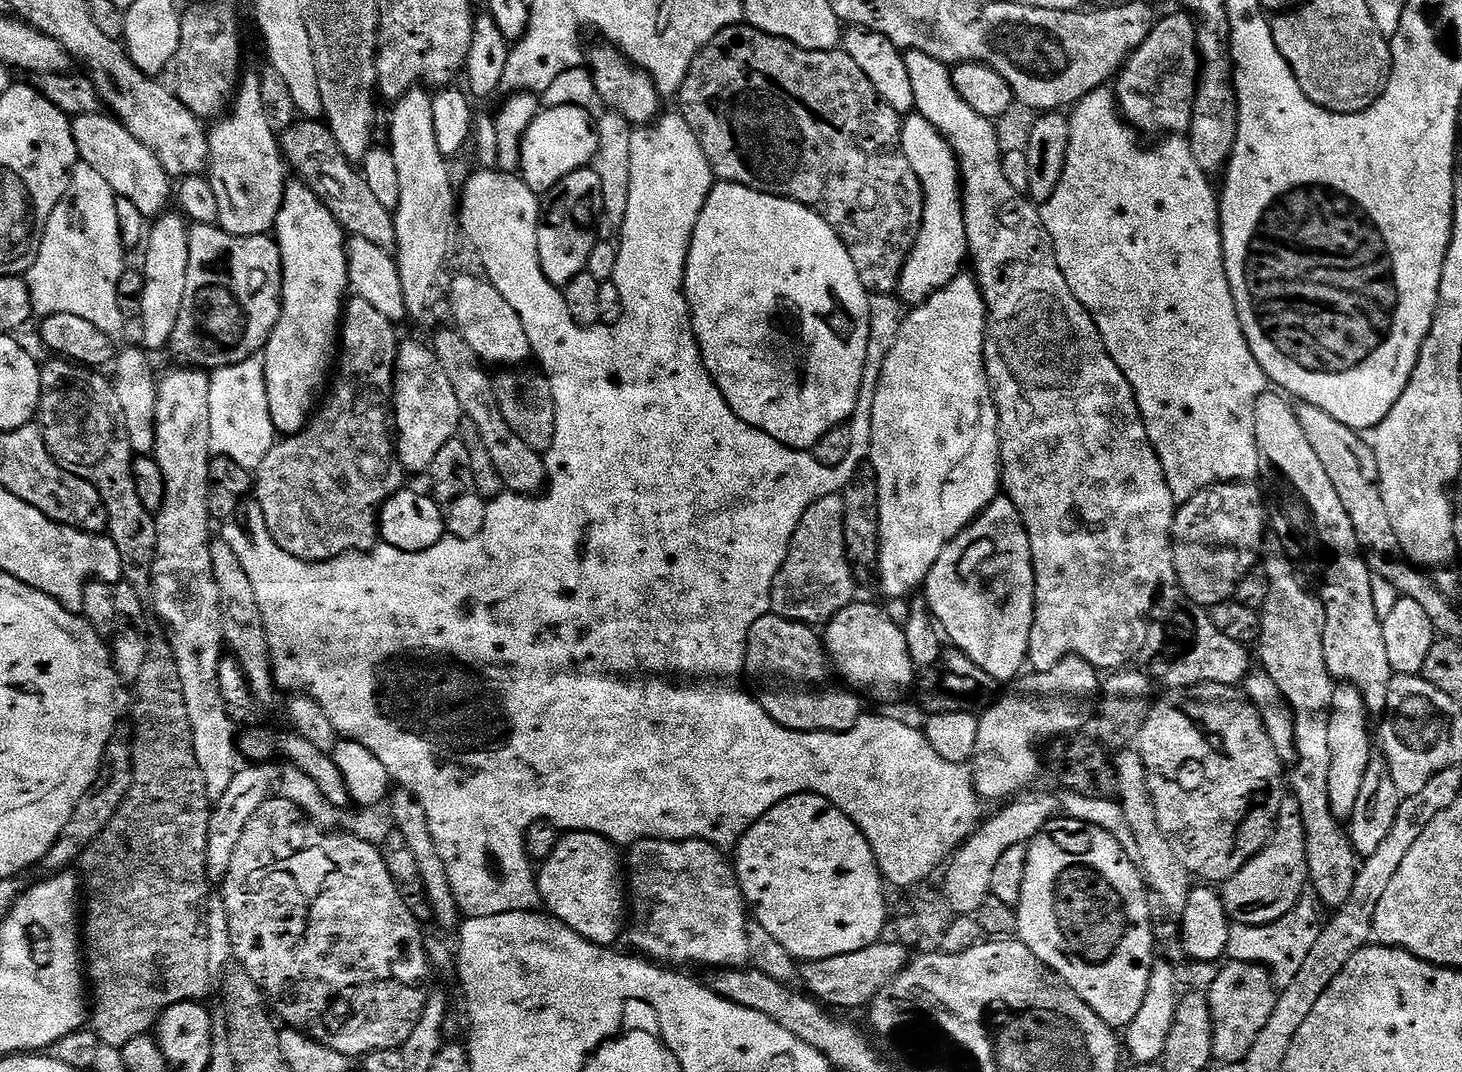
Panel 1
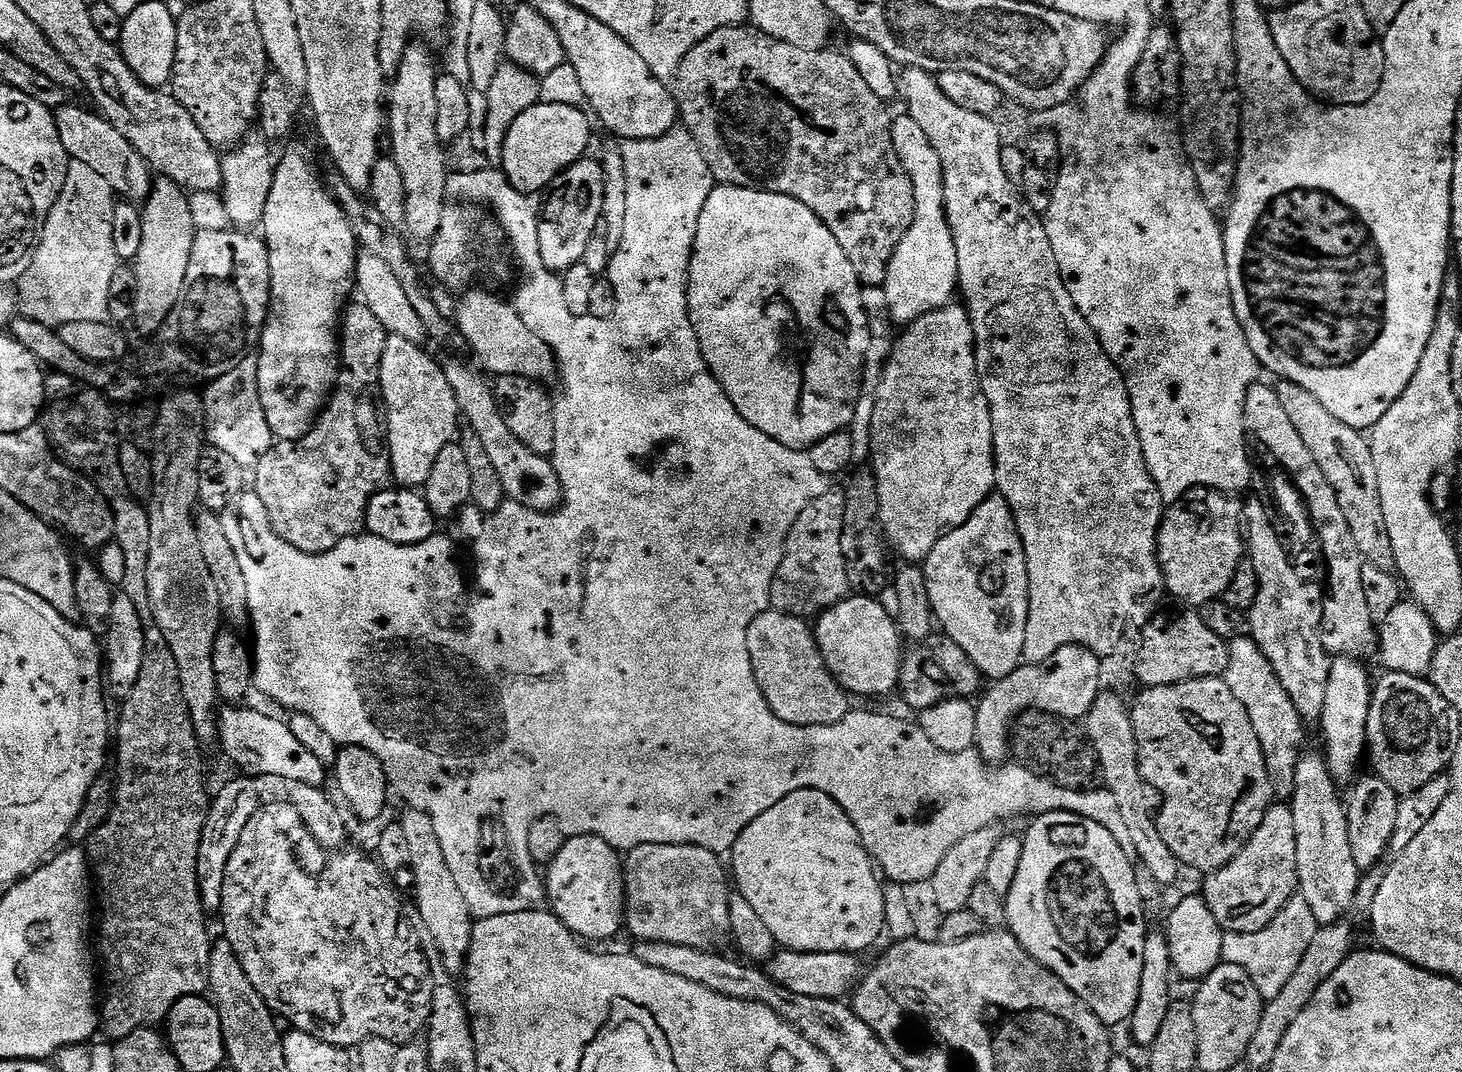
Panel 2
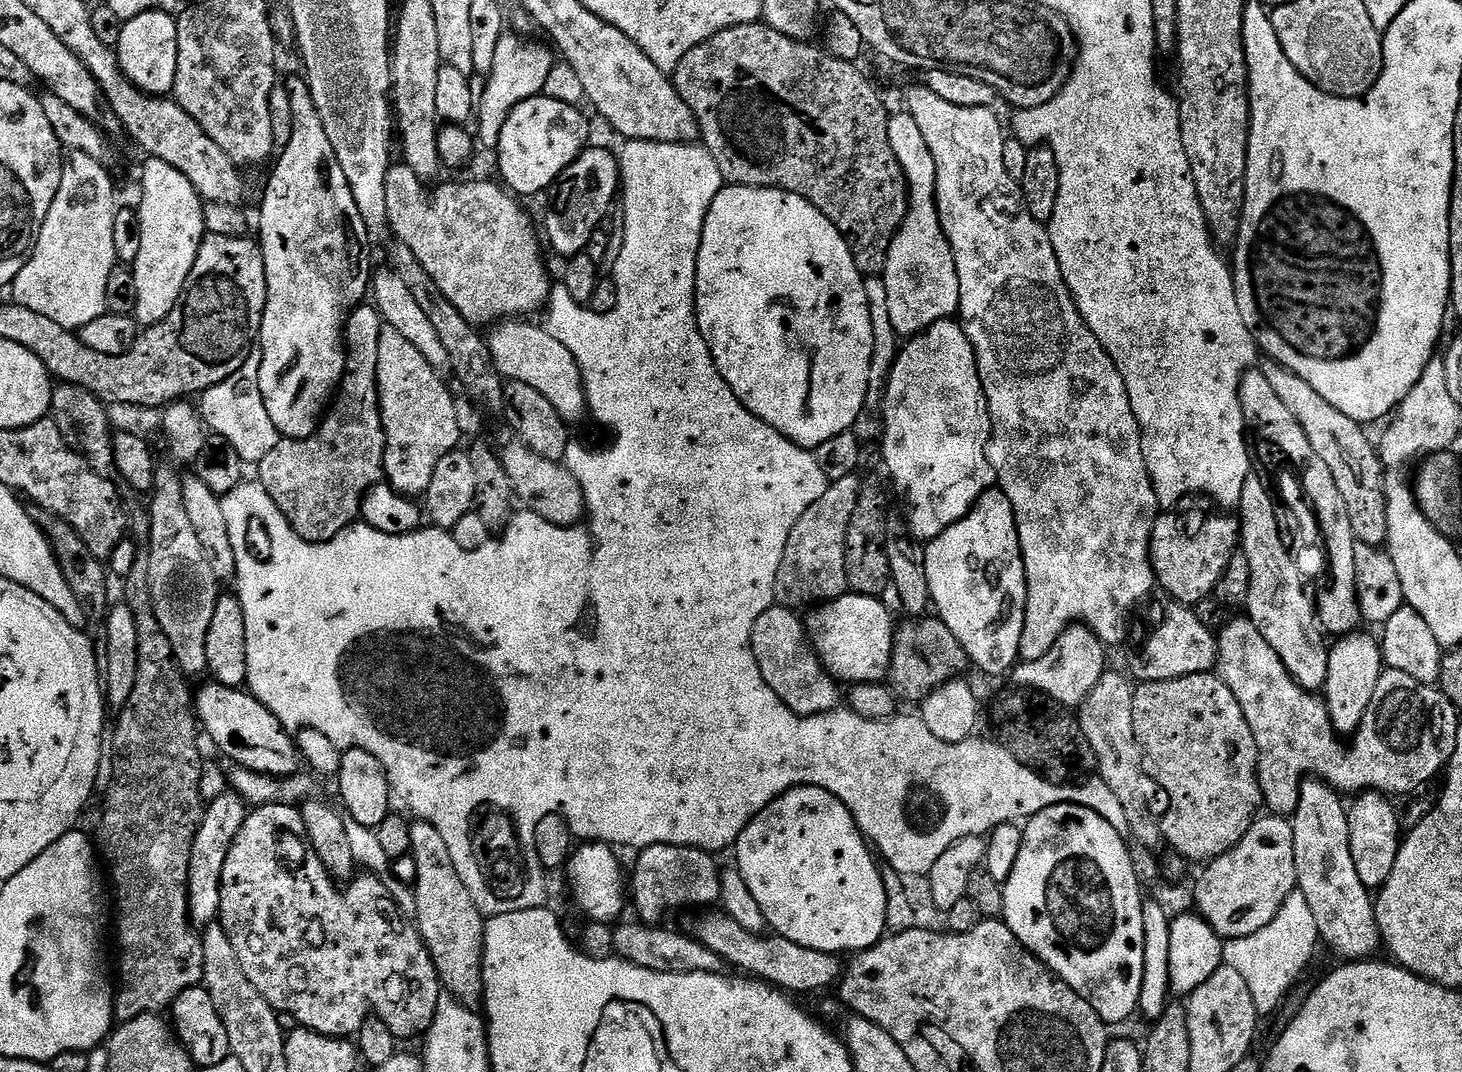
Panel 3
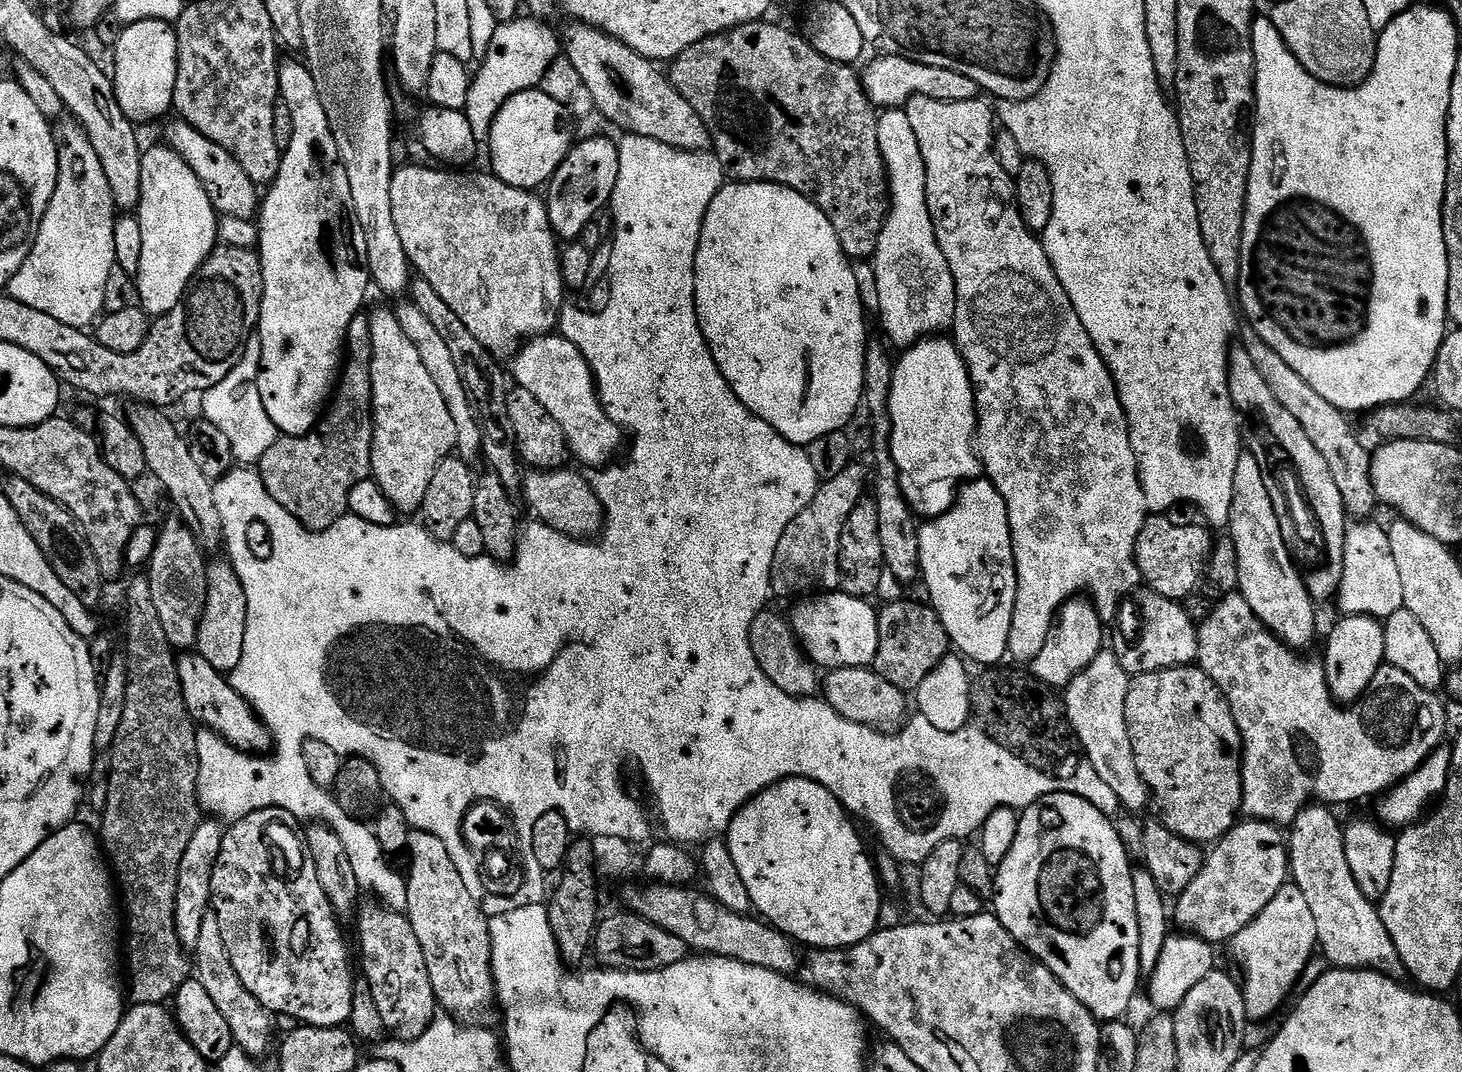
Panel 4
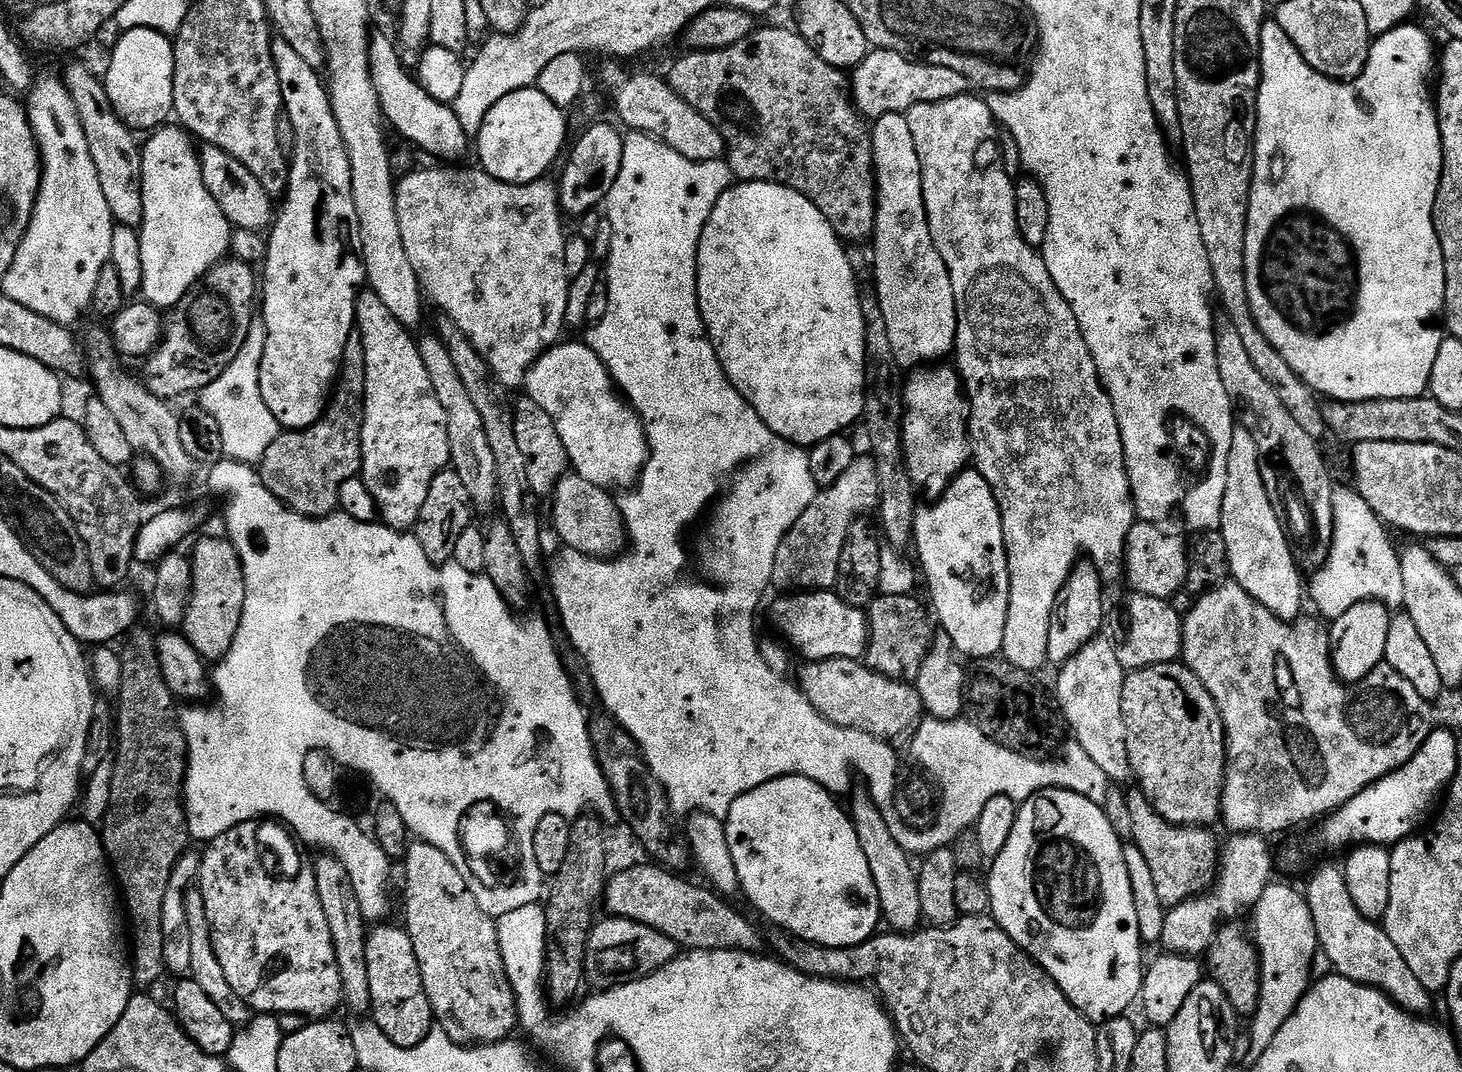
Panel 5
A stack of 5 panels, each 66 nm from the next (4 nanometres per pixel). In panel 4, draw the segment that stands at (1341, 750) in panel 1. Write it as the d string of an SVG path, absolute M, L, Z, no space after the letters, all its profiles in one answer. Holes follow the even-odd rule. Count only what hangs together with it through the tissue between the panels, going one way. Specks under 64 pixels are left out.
M1345 615L1341 620L1341 624L1328 636L1322 663L1332 699L1341 705L1352 706L1367 693L1372 679L1385 667L1384 625L1375 616Z

